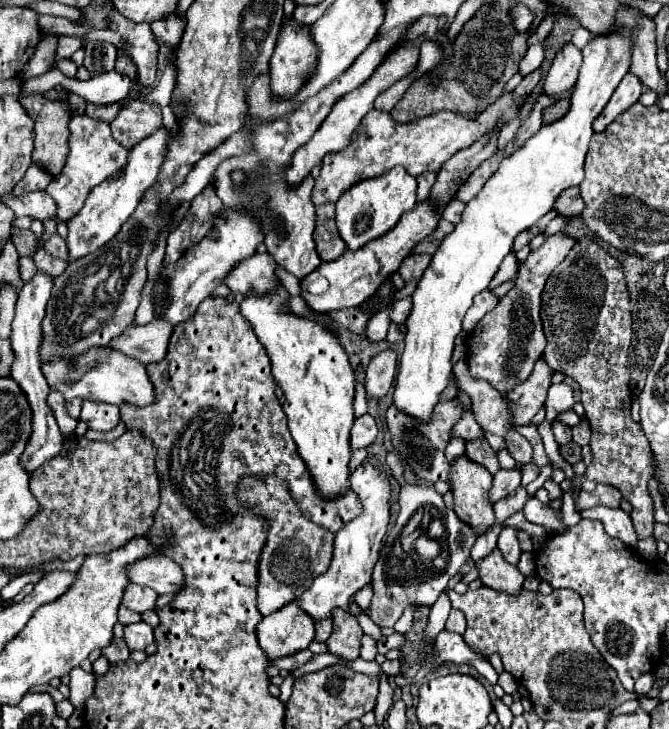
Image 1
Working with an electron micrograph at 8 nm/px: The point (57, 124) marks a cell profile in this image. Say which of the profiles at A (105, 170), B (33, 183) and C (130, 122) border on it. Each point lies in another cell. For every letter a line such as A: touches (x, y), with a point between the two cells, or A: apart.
A: touches (67, 147)
B: touches (44, 168)
C: apart

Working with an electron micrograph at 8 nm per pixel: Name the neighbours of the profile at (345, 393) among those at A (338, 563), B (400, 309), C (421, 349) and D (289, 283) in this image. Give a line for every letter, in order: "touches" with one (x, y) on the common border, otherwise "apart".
A: touches (349, 481)
B: apart
C: apart
D: touches (285, 288)

